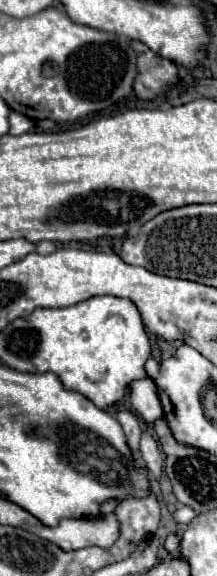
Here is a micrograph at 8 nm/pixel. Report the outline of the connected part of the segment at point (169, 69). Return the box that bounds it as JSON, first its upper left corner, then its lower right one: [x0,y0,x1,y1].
[130,41,178,99]

